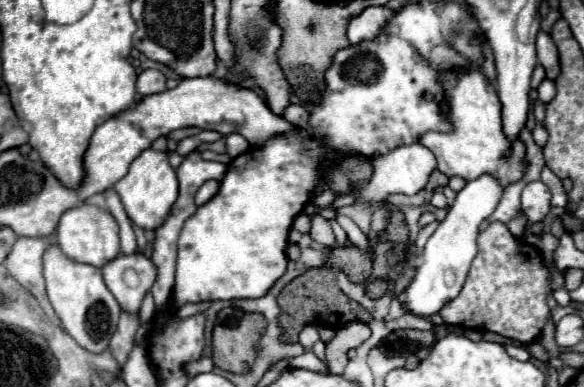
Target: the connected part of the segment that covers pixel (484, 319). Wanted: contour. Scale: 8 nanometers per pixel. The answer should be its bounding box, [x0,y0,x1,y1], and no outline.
[440,223,564,345]

